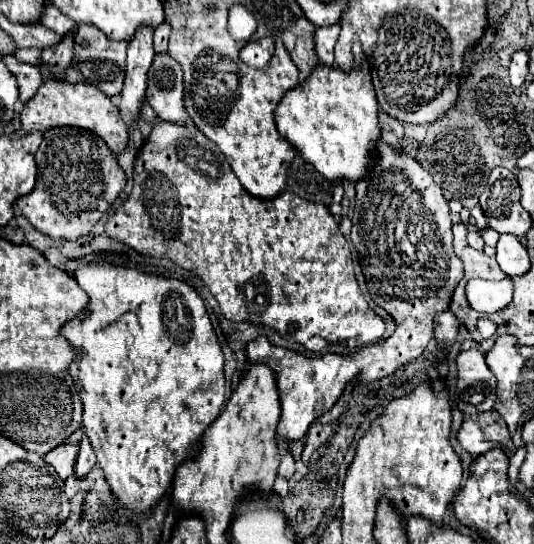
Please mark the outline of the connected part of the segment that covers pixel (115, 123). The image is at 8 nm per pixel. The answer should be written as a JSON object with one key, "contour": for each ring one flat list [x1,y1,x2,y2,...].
{"contour":[[46,79,44,85,40,85,40,93,28,101,28,105,20,111,22,129,26,133,30,131,46,131,56,125,68,125,68,127,82,127,88,131,94,131,98,137,106,141,112,153,118,153,128,143,128,125,120,117,118,107,96,89,96,85,88,83,68,83,60,79]]}

